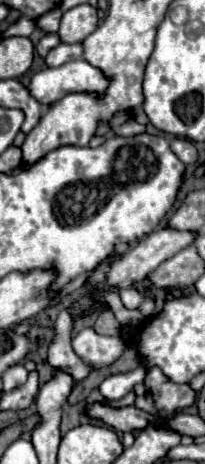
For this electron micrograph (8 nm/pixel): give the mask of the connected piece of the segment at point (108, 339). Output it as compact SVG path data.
M84 328L74 336L72 348L90 368L106 368L124 352L124 340L120 336L102 336L94 328Z

